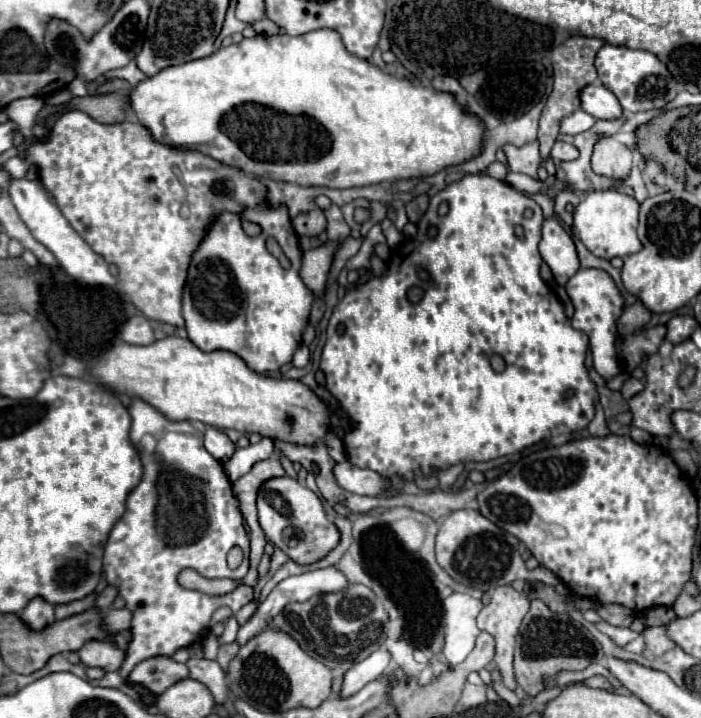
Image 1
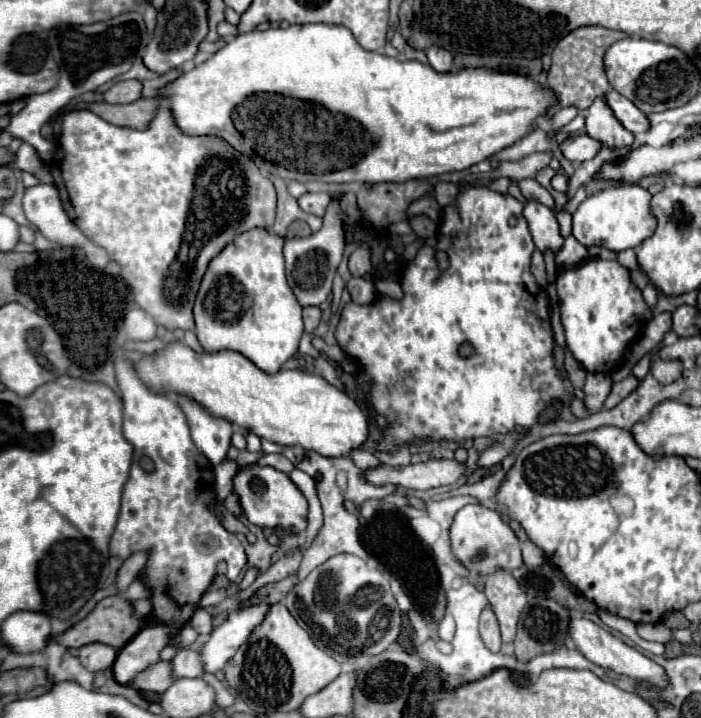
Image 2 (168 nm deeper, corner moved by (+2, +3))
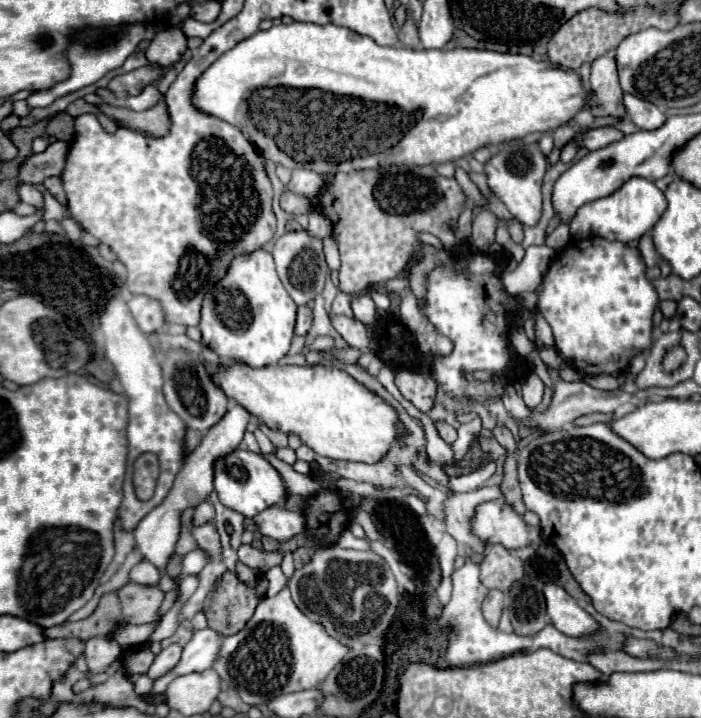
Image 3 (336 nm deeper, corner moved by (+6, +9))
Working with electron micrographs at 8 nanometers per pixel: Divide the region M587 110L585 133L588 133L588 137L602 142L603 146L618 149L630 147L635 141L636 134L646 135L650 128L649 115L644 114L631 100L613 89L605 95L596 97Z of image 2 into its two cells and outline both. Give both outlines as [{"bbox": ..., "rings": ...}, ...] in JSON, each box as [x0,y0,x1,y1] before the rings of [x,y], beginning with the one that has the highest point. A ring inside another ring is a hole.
[{"bbox":[605,89,650,135],"rings":[[[611,89],[605,94],[605,101],[628,131],[633,132],[633,135],[646,135],[650,128],[649,115],[639,110],[631,100]]]},{"bbox":[585,95,635,149],"rings":[[[605,95],[596,97],[587,110],[585,133],[588,133],[588,137],[602,142],[603,146],[618,149],[630,147],[635,141],[633,132],[628,131],[612,112]]]}]

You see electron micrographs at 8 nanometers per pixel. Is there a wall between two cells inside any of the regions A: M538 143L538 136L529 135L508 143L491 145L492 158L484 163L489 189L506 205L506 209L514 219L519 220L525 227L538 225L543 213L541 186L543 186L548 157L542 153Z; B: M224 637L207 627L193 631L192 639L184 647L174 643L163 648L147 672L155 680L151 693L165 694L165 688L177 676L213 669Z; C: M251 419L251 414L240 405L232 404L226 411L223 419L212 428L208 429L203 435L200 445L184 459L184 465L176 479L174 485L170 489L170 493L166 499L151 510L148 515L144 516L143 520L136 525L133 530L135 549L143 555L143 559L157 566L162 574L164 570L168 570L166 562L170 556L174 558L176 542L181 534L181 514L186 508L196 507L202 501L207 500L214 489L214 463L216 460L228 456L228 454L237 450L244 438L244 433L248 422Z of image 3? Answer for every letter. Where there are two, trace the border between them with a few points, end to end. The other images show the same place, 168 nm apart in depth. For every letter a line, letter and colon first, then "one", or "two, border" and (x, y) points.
A: one
B: two, border (183, 647), (179, 661), (171, 670), (161, 675), (155, 681)
C: one

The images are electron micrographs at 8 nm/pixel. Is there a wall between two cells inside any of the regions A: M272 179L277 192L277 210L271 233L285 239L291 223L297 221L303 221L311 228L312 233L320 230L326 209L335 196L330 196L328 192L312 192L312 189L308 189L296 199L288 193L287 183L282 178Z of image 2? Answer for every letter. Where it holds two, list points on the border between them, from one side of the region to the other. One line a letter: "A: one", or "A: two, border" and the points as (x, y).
A: two, border (297, 199), (297, 203), (307, 213), (322, 217)

